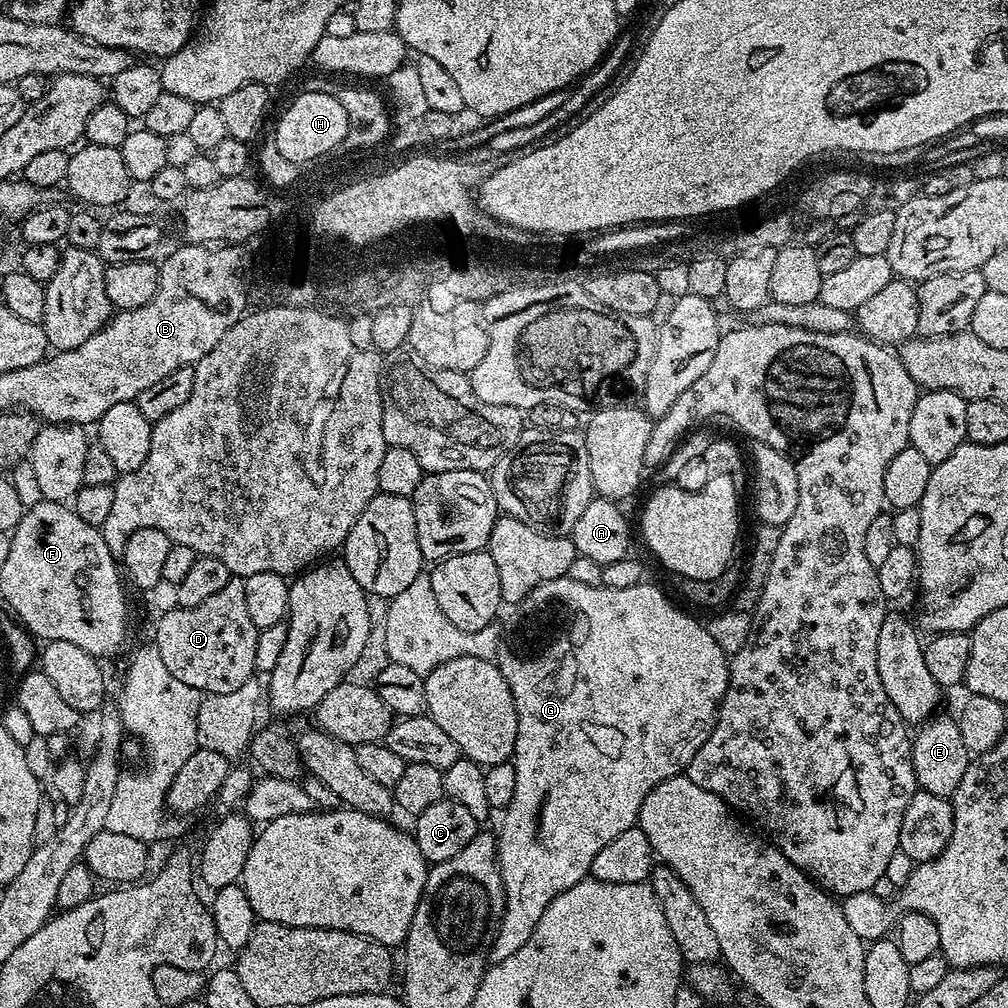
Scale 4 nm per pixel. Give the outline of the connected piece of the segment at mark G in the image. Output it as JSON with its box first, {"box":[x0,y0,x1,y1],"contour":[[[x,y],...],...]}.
{"box":[490,575,730,961],"contour":[[[568,575],[542,582],[544,588],[540,587],[540,592],[532,596],[532,604],[544,604],[544,600],[564,600],[564,604],[568,604],[568,608],[576,612],[576,624],[572,624],[572,632],[568,632],[568,636],[564,636],[560,644],[552,644],[552,648],[548,648],[548,652],[544,652],[540,660],[516,660],[516,656],[504,656],[504,667],[500,669],[500,673],[510,686],[510,694],[514,694],[514,706],[518,710],[518,738],[516,751],[512,753],[510,761],[516,774],[514,798],[510,798],[510,806],[503,809],[504,821],[500,824],[496,841],[496,861],[500,863],[500,877],[504,883],[504,917],[492,943],[490,956],[493,961],[510,958],[515,952],[522,950],[526,942],[530,942],[542,914],[546,914],[546,906],[550,906],[550,902],[554,902],[558,894],[586,879],[591,873],[598,850],[602,850],[606,842],[614,842],[614,838],[618,838],[622,830],[637,827],[646,794],[650,794],[650,790],[654,790],[654,786],[658,786],[661,780],[681,775],[694,754],[698,754],[698,750],[708,741],[708,735],[716,725],[720,703],[728,689],[730,656],[718,646],[703,623],[699,624],[694,617],[687,616],[678,605],[668,601],[668,596],[662,589],[648,583],[626,586],[626,590],[614,590],[605,588],[603,584],[587,585]]]}

